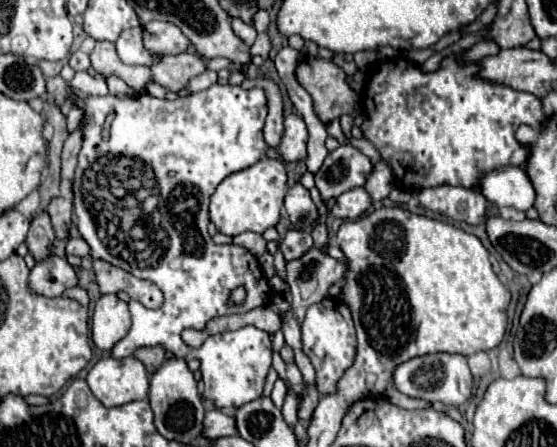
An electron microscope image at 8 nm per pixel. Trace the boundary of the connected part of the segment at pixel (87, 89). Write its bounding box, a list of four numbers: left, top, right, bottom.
[70,72,109,96]

